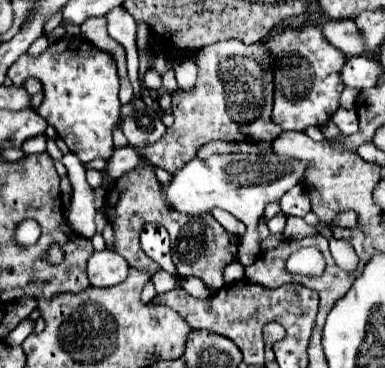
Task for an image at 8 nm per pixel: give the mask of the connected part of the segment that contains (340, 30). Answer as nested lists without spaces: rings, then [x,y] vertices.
[[[353,20],[325,22],[323,36],[331,46],[339,48],[347,58],[363,54],[363,38],[359,38],[359,30],[355,30]]]

